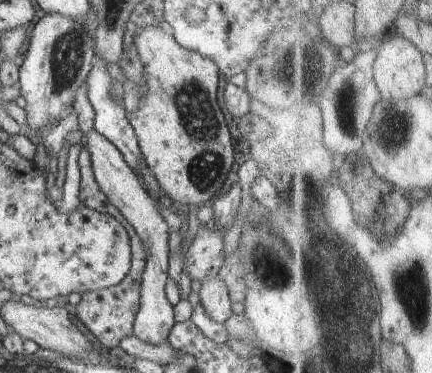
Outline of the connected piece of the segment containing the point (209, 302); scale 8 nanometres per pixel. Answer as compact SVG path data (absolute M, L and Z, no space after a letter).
M219 275L202 283L200 305L204 307L213 322L225 325L233 315L231 304L230 295Z

